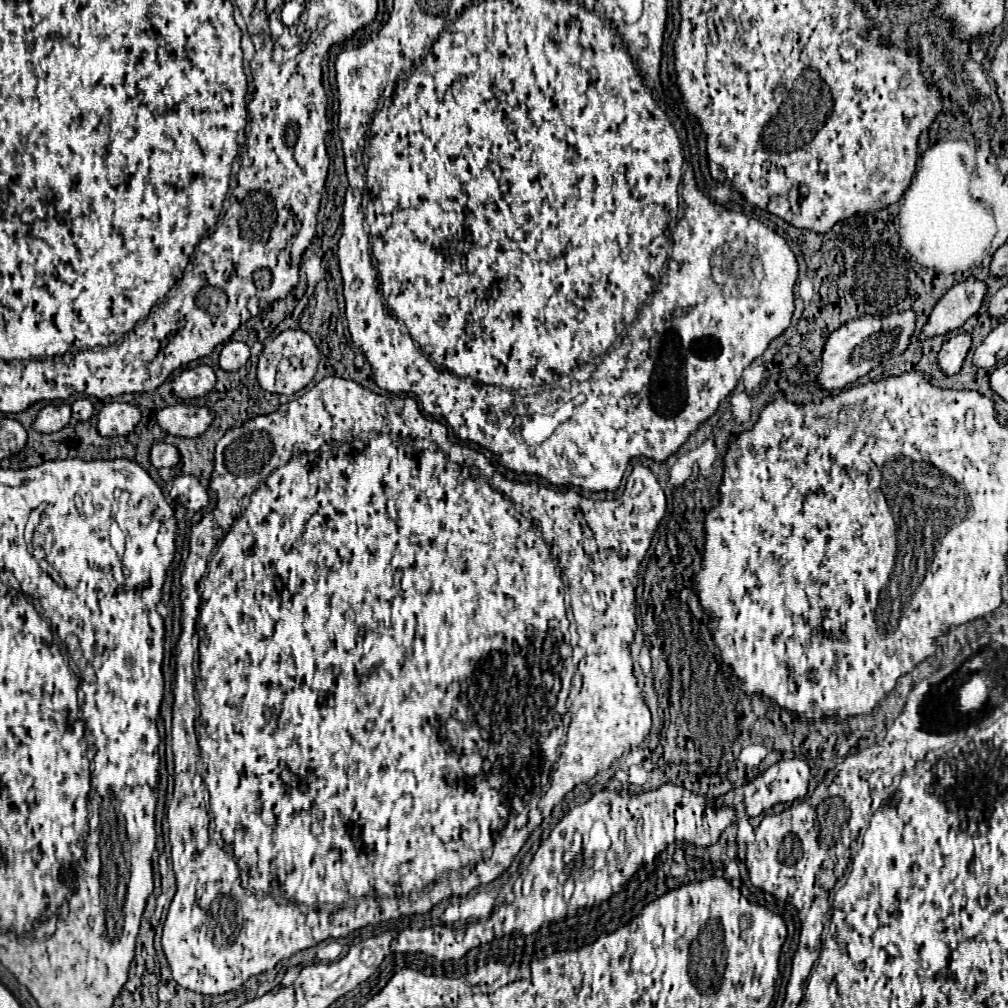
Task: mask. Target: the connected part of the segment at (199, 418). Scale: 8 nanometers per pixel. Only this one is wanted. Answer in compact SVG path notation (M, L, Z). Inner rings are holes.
M174 404L156 412L158 426L172 436L194 438L206 432L214 414L208 408L188 406L188 404Z

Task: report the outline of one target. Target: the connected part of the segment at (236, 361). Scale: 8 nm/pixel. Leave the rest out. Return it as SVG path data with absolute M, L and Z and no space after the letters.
M228 342L224 344L220 358L218 358L218 366L222 370L238 370L240 366L244 366L250 358L250 348L244 342Z

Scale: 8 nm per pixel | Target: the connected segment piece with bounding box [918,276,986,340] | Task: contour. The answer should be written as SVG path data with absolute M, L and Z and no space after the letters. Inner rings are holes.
M970 276L964 282L952 286L934 306L928 322L922 326L918 340L928 340L934 336L944 336L958 330L970 316L980 310L986 294L986 284Z

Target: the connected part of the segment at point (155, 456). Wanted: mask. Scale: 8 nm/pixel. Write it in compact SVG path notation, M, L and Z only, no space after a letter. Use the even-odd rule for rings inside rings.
M156 442L152 446L152 450L150 450L150 462L152 462L154 468L162 468L162 466L172 468L172 466L178 464L178 460L180 460L178 450L172 444L166 444L166 442L160 444L160 442Z

